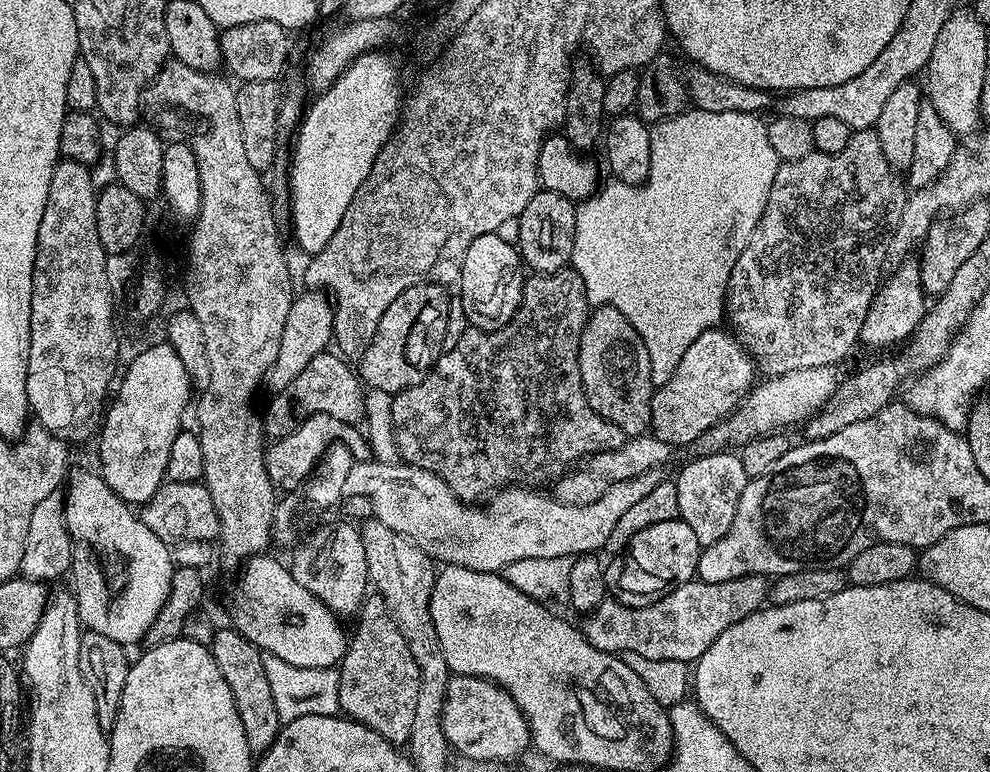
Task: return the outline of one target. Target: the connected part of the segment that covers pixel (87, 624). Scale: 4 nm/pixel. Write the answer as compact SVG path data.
M73 467L66 477L66 489L63 493L64 498L64 521L66 522L66 530L68 537L72 539L72 567L70 569L70 585L71 591L76 597L76 605L78 606L78 614L80 615L81 625L89 632L97 632L98 634L106 634L106 638L112 638L114 642L131 646L131 644L140 644L144 639L144 635L150 630L154 618L158 618L158 610L162 610L162 606L168 597L170 590L170 582L172 581L172 573L174 571L174 556L170 551L169 545L162 542L162 538L158 538L158 534L154 534L154 530L150 530L150 526L146 526L146 522L139 515L136 516L131 507L124 503L122 498L118 498L118 494L114 494L114 490L110 490L110 486L105 482L99 471L92 470L87 472L84 468Z

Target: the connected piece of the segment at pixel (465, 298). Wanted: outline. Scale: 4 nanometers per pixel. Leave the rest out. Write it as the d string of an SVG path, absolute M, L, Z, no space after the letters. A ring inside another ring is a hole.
M494 232L482 234L482 238L474 238L466 250L458 281L458 299L466 310L469 325L483 332L493 332L506 326L522 302L525 279L526 268L517 245L502 242L502 238Z

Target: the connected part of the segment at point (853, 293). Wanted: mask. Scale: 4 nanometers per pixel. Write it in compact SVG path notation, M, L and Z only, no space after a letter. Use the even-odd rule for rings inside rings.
M870 128L853 131L850 142L838 154L813 150L806 158L781 163L762 218L754 226L746 250L734 262L726 301L727 323L733 324L735 335L765 377L839 365L839 360L846 359L852 347L860 344L862 322L866 322L866 310L870 310L882 283L880 271L886 268L888 243L898 218L902 218L908 194L901 173L886 162L882 142Z

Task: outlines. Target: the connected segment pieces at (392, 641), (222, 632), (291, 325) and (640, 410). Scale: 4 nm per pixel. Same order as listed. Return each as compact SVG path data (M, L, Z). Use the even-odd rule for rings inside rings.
M379 594L365 595L358 619L356 633L351 633L348 651L338 665L340 712L382 734L394 745L407 745L414 726L414 706L418 703L418 662L414 662L406 638L394 626L390 610L386 610L386 602Z
M231 626L217 627L210 647L214 662L218 662L218 670L222 670L222 678L226 678L226 686L230 686L230 694L234 694L234 706L238 706L238 718L242 718L246 746L250 746L253 754L270 750L274 738L278 738L282 721L270 690L270 681L266 679L265 653Z
M304 290L297 295L290 306L290 314L286 314L286 326L282 326L282 342L278 346L278 358L274 358L272 368L266 370L262 381L263 387L269 388L269 393L275 394L286 390L302 370L318 354L322 354L333 343L332 327L334 326L333 303L323 291Z
M596 306L589 311L588 321L582 330L582 342L580 343L580 362L578 371L582 378L582 386L590 406L606 422L614 422L618 430L624 432L625 437L645 435L652 427L652 367L650 366L650 354L634 326L622 314L622 310L614 310L603 306Z

